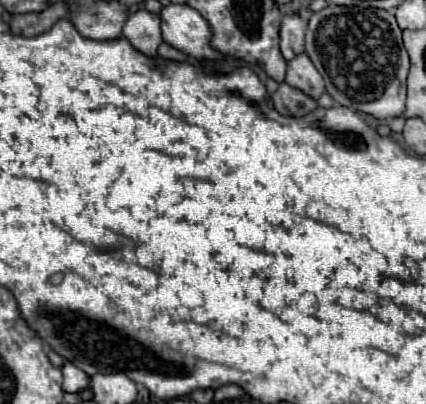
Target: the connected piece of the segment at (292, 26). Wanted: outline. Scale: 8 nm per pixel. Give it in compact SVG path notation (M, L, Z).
M284 16L280 26L280 52L286 62L304 52L304 32L306 24L300 16Z

